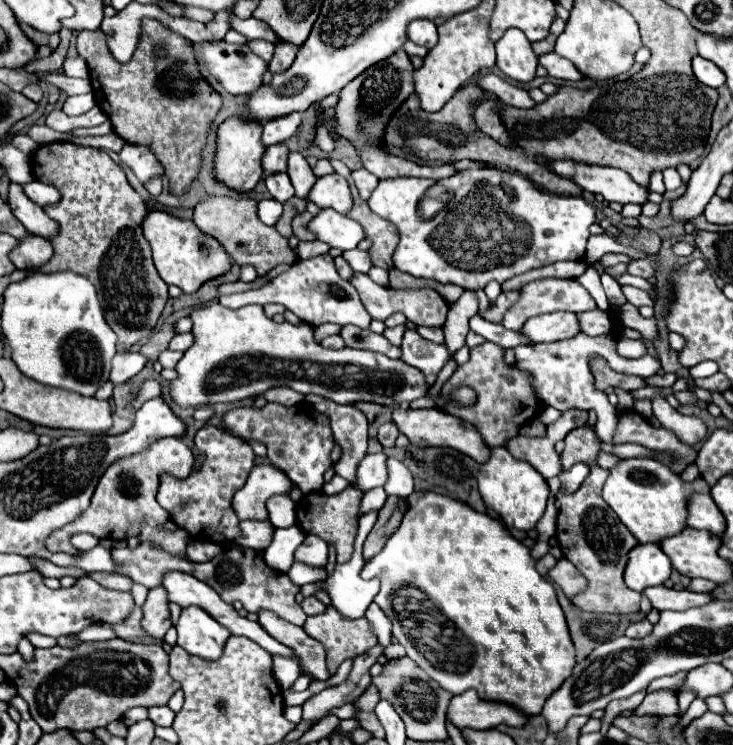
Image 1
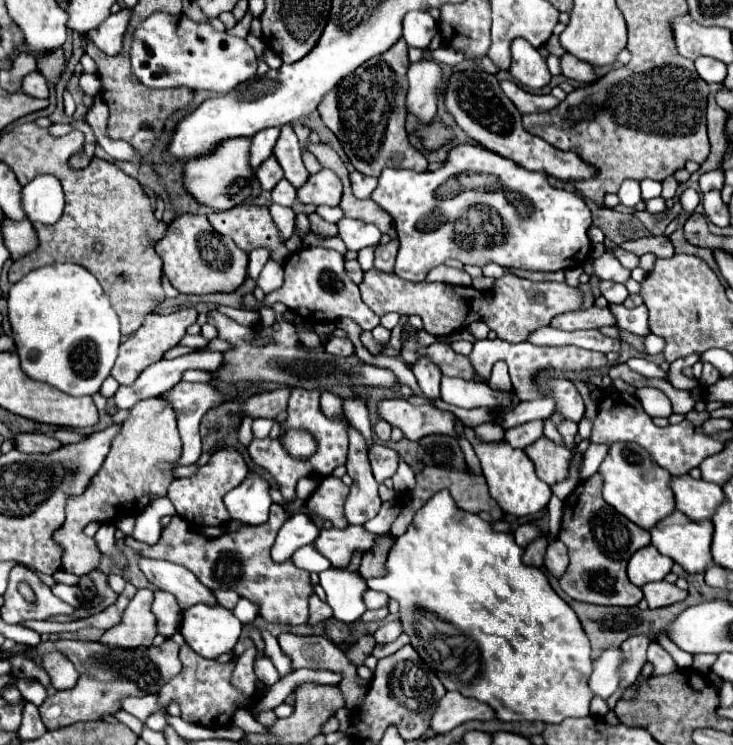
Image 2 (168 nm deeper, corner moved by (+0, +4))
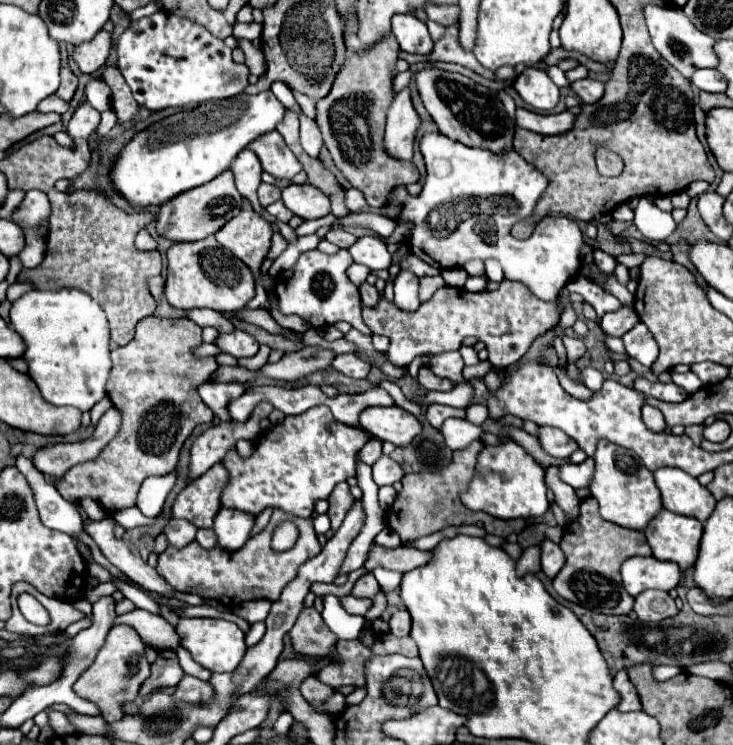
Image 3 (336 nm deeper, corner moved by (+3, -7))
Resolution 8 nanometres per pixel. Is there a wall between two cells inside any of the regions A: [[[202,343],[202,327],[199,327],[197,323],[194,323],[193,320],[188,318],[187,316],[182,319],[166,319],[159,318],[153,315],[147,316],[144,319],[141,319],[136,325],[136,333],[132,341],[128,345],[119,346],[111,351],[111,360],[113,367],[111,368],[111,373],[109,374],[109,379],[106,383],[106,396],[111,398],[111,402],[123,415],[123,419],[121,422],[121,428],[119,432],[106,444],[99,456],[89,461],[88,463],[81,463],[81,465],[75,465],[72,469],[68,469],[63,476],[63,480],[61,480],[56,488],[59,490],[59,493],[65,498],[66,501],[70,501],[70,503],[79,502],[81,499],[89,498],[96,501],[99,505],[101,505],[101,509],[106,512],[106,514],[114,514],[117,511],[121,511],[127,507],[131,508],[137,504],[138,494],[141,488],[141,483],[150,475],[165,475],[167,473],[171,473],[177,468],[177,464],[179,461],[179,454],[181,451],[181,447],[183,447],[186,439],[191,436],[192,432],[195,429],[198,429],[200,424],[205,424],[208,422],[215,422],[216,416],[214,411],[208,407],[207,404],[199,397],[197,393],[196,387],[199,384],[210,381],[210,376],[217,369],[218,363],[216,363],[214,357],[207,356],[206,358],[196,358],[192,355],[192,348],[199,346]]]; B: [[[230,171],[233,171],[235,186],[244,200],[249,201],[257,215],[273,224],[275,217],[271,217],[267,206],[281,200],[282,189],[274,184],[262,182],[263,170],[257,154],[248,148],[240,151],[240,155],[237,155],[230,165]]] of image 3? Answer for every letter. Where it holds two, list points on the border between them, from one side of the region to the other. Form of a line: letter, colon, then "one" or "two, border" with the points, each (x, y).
A: one
B: two, border (261, 181), (257, 188), (257, 198), (266, 208)

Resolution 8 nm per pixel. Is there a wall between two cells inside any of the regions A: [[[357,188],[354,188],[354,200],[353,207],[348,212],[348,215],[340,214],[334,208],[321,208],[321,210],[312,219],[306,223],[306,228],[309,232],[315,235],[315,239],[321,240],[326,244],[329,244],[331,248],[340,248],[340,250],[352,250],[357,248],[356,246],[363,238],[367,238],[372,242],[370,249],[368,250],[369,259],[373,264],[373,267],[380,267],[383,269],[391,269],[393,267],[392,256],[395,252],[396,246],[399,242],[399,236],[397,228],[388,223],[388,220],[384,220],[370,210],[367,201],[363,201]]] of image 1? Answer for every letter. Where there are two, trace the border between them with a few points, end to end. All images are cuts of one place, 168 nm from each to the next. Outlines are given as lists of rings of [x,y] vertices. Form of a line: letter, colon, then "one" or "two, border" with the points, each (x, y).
A: two, border (347, 215), (359, 224), (363, 229), (365, 237)

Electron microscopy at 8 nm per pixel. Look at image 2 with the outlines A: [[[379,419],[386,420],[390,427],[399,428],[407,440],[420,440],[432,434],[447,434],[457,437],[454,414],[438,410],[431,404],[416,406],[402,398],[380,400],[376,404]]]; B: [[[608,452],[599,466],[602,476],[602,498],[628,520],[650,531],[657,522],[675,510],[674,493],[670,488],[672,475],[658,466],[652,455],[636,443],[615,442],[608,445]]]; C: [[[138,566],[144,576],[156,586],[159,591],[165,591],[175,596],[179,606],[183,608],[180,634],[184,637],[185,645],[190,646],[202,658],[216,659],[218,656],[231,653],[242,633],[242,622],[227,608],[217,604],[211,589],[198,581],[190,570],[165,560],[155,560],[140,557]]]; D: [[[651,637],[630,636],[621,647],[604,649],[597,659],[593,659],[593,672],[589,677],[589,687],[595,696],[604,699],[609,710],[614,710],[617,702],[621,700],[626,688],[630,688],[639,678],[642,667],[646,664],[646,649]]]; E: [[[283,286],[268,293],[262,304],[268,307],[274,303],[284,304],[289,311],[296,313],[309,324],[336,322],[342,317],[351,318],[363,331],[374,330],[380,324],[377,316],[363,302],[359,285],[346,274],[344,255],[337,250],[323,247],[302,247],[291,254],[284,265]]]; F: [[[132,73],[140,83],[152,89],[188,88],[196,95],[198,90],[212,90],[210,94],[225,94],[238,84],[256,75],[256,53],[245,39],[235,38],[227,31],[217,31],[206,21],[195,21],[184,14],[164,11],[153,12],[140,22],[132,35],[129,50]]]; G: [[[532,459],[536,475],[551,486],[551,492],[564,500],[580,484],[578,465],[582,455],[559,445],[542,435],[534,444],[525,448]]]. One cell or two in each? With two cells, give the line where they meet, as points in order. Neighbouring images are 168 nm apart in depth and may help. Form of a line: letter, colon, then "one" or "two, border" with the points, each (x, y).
A: one
B: one
C: two, border (217, 604), (196, 603), (183, 609)
D: two, border (621, 647), (622, 662), (618, 669), (618, 686), (604, 700)
E: one
F: one
G: two, border (575, 452), (569, 464), (569, 476), (551, 486)

